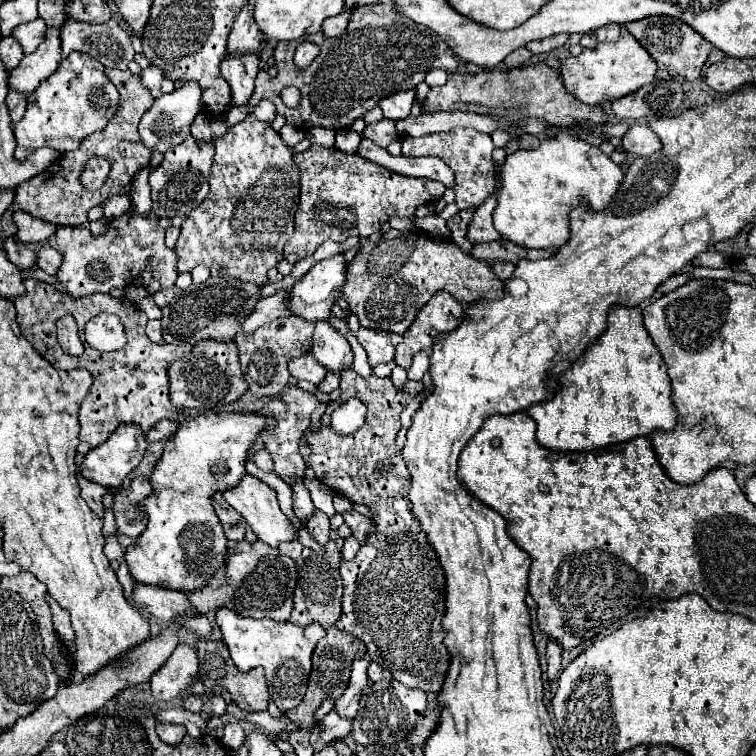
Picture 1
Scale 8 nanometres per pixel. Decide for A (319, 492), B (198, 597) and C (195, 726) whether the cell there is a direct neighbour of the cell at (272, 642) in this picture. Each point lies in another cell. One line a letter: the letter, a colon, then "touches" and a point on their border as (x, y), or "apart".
A: apart
B: touches (250, 617)
C: apart

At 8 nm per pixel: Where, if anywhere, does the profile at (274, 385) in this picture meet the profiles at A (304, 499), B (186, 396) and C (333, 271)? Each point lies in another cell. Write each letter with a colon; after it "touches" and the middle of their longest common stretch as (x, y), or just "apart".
A: touches (280, 394)
B: touches (240, 365)
C: touches (302, 318)

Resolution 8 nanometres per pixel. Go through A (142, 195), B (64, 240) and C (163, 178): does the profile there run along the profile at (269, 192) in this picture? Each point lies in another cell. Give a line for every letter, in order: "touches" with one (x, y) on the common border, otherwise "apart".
A: apart
B: touches (176, 260)
C: touches (208, 182)

